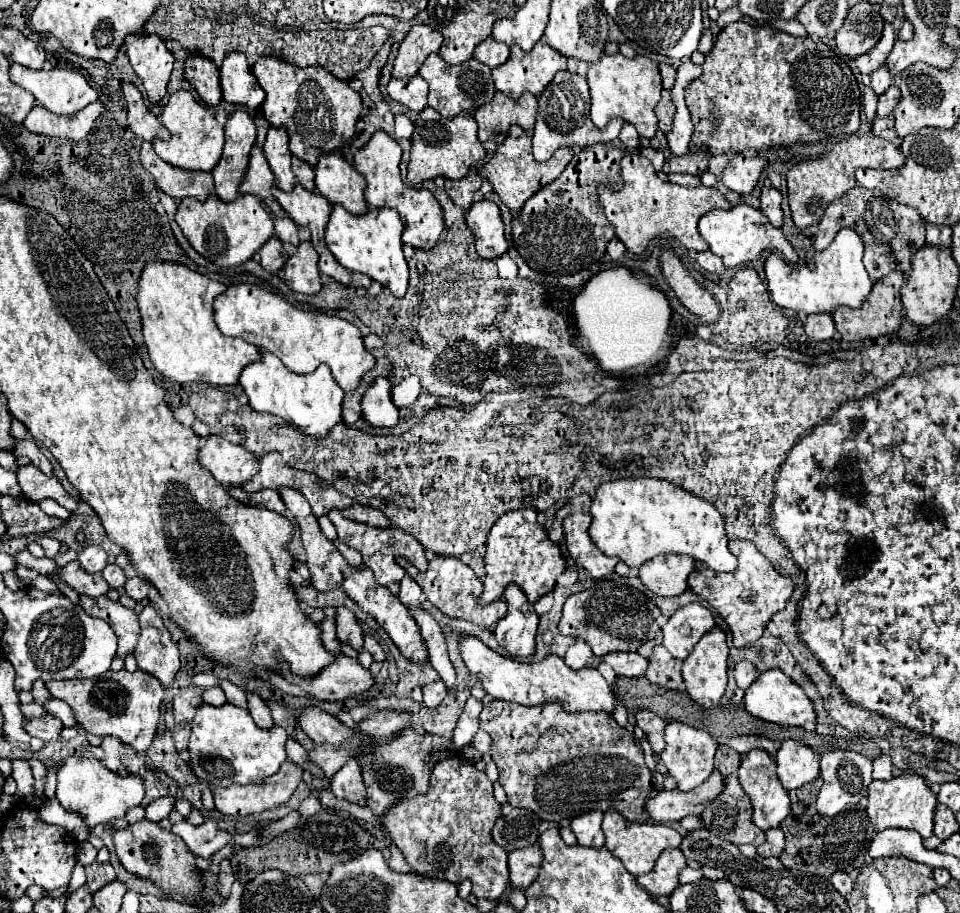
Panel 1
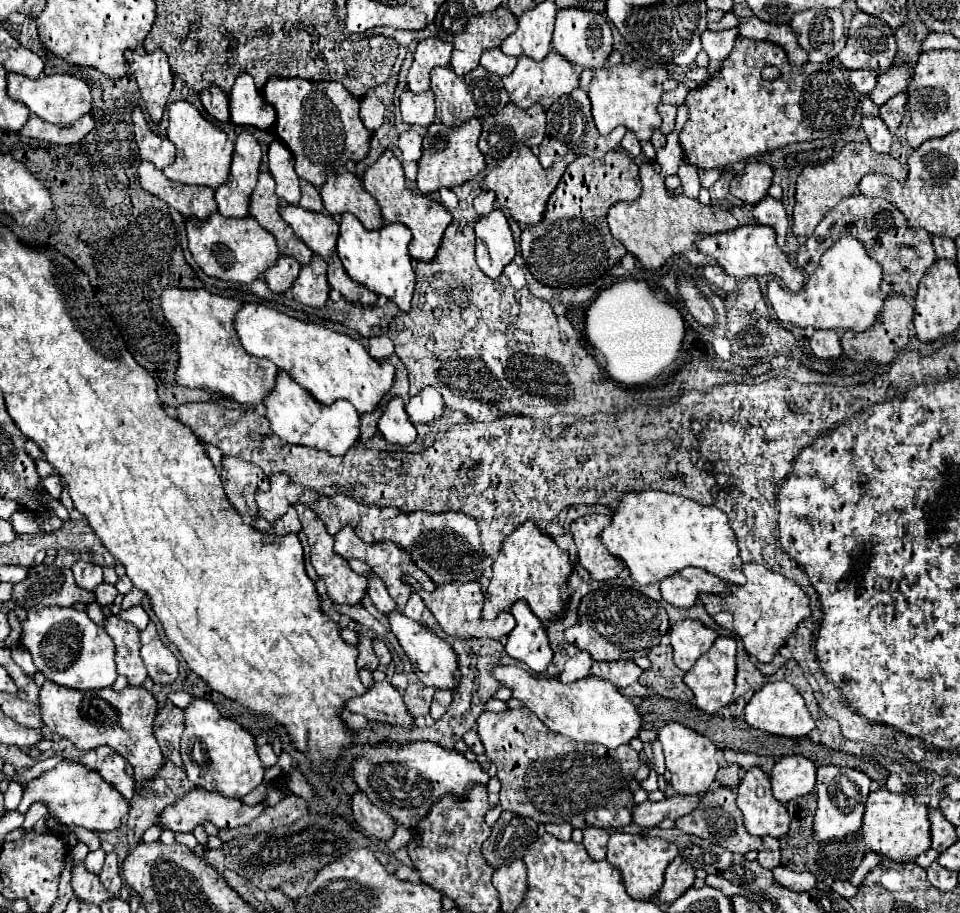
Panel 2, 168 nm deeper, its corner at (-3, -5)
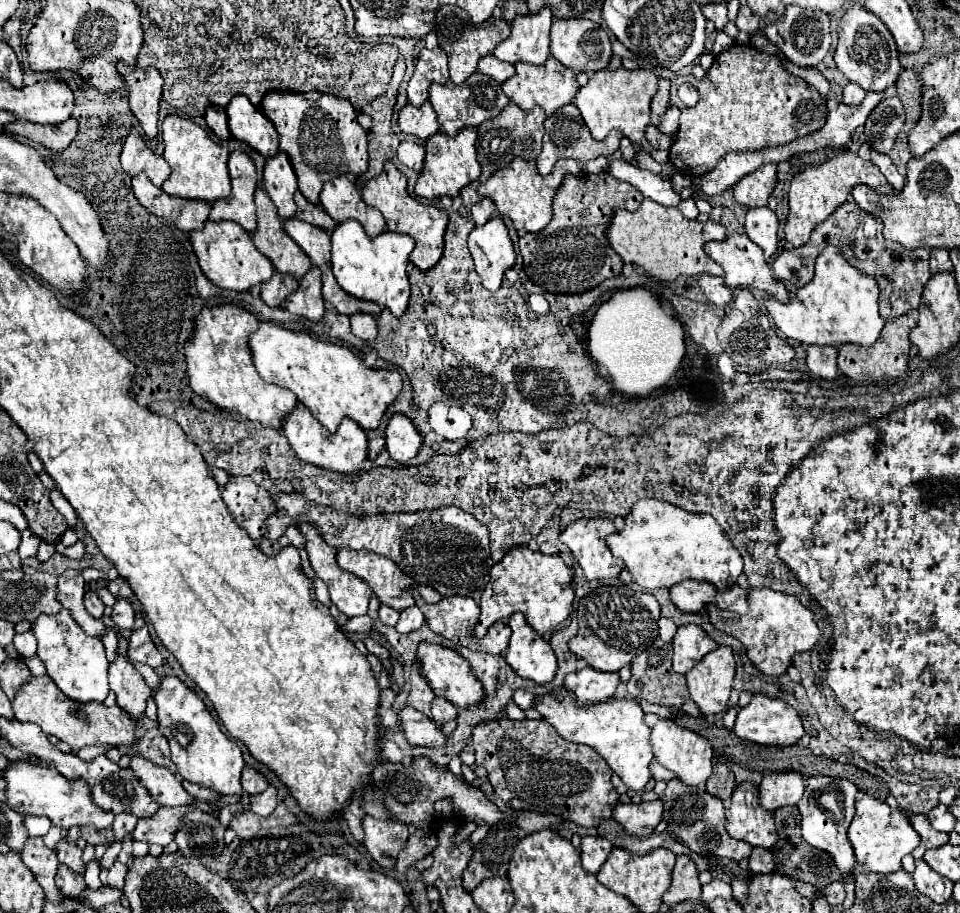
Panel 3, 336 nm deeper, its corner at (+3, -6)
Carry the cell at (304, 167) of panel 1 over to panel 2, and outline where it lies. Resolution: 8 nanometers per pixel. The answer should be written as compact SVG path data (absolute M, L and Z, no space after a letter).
M300 180L300 188L302 188L302 198L300 198L300 206L306 208L306 210L312 210L312 212L324 212L324 206L322 206L322 198L318 194L318 190L308 184L306 180Z

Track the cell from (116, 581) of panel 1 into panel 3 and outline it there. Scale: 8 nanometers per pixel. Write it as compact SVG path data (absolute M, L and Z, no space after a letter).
M88 591L88 593L84 595L84 607L86 607L88 613L102 613L102 615L104 615L104 603L102 603L102 599L98 597L96 591Z

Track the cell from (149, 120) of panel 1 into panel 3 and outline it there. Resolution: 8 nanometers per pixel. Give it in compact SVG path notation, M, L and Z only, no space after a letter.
M134 127L130 129L130 133L126 137L126 143L124 143L120 161L122 161L122 169L130 177L134 177L140 171L144 171L156 187L160 187L168 179L168 175L170 175L170 167L168 167L166 159L162 155L156 155L144 143L142 135Z

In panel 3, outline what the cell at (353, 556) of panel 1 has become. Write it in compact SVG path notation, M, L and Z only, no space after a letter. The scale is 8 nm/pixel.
M380 605L378 617L380 617L380 621L382 621L384 625L396 625L396 621L398 621L398 611L392 609L392 607L388 607L388 605Z

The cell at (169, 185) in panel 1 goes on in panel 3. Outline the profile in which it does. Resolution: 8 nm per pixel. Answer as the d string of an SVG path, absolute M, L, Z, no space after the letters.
M146 173L132 177L132 191L136 199L154 215L168 219L178 229L190 233L200 231L208 219L210 203L198 199L182 199L166 195L160 187L152 185Z

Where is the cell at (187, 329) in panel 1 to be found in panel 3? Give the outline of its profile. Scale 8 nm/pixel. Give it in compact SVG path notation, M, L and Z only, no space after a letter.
M238 305L206 307L194 319L192 337L186 341L186 373L196 395L210 399L220 409L240 413L250 421L260 421L264 427L280 429L286 413L296 405L296 395L274 383L266 383L250 363L248 335L256 331L258 319Z

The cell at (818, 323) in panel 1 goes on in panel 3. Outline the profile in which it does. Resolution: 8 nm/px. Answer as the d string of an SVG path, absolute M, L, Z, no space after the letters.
M808 345L808 369L822 377L822 379L834 379L838 375L838 367L836 367L836 357L838 357L838 349L834 347L818 347L818 345Z

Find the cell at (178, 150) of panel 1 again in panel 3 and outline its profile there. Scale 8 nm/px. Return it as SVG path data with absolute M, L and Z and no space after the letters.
M168 115L162 123L164 137L164 159L172 167L172 175L162 183L162 189L174 197L202 199L212 203L214 199L224 199L230 195L230 177L228 177L228 155L230 151L218 145L200 125L186 117Z

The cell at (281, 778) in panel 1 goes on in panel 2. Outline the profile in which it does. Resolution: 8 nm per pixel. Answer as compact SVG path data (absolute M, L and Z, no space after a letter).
M194 788L186 796L182 796L178 802L174 802L172 806L166 806L166 810L162 810L162 814L158 818L158 826L162 830L172 830L176 834L178 832L192 832L194 826L200 826L204 822L212 822L216 828L238 828L238 826L248 824L254 818L258 818L264 808L266 808L264 804L246 806L246 804L240 804L238 798L224 798L222 794Z

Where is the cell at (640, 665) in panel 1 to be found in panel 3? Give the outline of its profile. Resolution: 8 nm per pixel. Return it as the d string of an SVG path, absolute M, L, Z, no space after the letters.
M584 667L576 673L568 673L564 685L576 693L578 703L594 703L606 701L614 695L616 687L620 685L618 673L602 673L592 667Z

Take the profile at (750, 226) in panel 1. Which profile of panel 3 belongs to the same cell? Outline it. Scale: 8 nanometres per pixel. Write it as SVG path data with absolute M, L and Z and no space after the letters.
M734 233L734 235L730 235L724 241L710 241L710 243L706 243L704 251L706 251L706 255L710 259L714 259L724 269L724 281L726 281L726 285L730 285L730 287L756 287L756 289L762 289L762 291L774 295L782 303L788 303L790 297L788 297L786 285L782 281L774 279L774 275L772 275L772 271L768 267L768 261L764 259L762 249L756 243L752 243L748 239L748 235Z

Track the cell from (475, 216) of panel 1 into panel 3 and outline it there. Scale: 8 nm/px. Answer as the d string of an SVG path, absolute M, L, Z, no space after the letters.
M500 217L488 219L484 225L474 227L468 235L468 249L476 265L476 273L488 291L498 291L504 271L516 261L508 229Z

